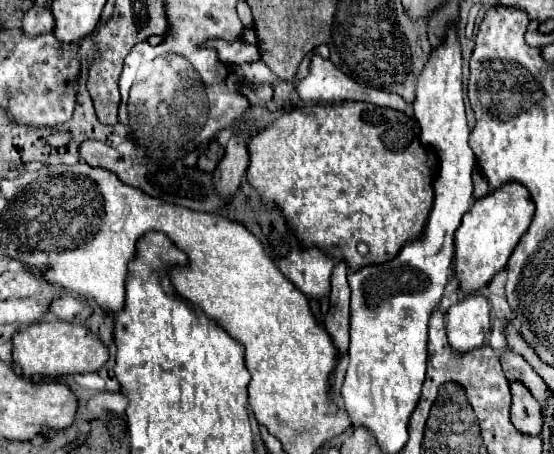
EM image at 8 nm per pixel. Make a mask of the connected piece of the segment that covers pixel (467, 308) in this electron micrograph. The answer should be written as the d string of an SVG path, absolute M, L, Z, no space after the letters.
M468 294L446 312L446 332L454 350L480 348L490 332L490 302L482 294Z

